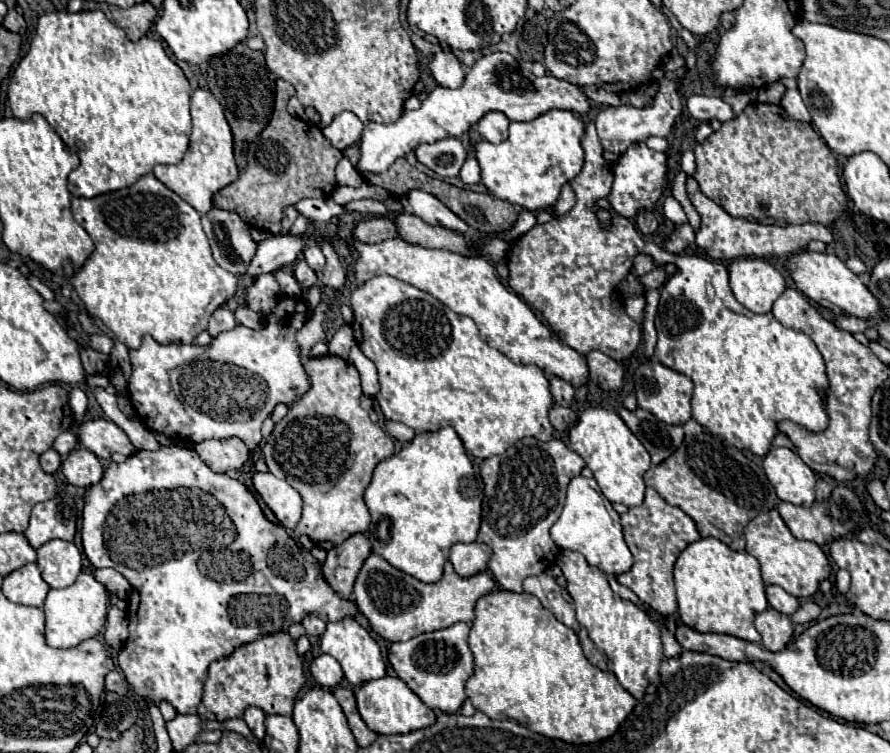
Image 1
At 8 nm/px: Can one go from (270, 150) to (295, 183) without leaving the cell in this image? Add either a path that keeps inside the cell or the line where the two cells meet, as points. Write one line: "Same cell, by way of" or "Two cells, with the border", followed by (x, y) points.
Same cell, by way of (285, 178)

